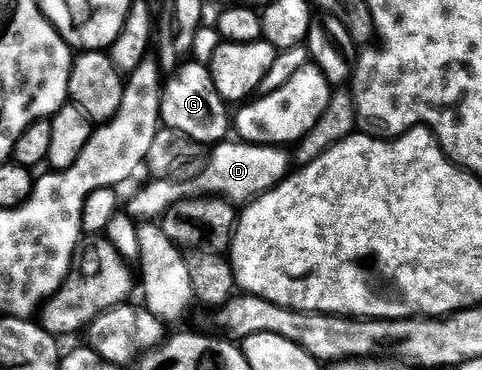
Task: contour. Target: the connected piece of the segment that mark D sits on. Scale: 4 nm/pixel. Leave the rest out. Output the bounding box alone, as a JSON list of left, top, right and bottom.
[125,140,271,222]

